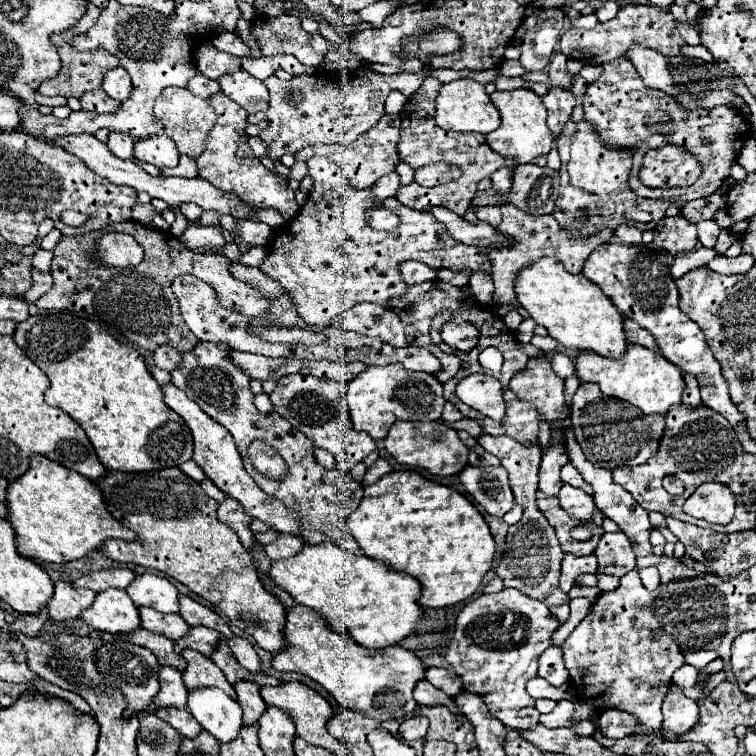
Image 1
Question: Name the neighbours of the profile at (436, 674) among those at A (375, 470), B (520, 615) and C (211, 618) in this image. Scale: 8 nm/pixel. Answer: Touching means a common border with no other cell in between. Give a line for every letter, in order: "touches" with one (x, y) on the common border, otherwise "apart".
A: apart
B: touches (458, 676)
C: apart

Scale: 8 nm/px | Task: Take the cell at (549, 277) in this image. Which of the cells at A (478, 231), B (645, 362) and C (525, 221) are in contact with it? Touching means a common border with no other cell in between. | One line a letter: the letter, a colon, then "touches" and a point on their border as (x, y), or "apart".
A: apart
B: touches (602, 354)
C: touches (537, 260)

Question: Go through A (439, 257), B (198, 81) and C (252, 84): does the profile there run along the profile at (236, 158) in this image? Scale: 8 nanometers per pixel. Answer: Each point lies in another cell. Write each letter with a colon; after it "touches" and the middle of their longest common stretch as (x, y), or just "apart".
A: touches (293, 216)
B: touches (212, 95)
C: touches (234, 101)

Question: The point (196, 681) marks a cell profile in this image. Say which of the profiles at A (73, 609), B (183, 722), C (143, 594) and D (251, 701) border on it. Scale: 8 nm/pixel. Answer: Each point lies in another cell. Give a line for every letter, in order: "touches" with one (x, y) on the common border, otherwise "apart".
A: apart
B: apart
C: apart
D: touches (235, 692)

